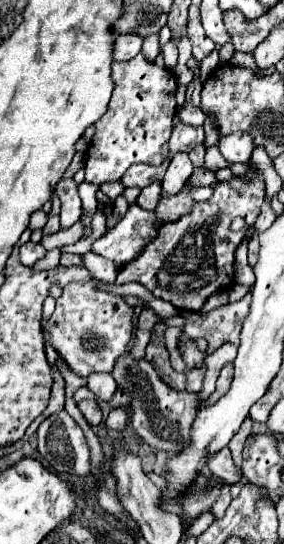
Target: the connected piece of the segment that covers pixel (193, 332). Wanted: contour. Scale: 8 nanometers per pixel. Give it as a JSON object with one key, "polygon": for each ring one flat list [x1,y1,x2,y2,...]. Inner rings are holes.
{"polygon":[[245,295,241,301,219,307,207,315,187,313,185,315,187,323,183,327,183,333,191,339,205,337,209,343,209,349,207,349,209,353,215,351,225,341,239,345,241,327,249,315,249,305,251,305,251,295]]}

